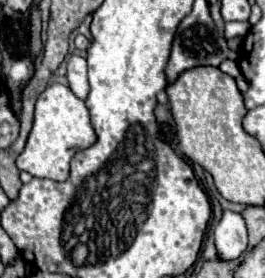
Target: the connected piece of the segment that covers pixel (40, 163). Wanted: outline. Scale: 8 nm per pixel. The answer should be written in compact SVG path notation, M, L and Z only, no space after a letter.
M54 83L54 85L48 85L38 95L36 111L34 111L34 125L28 135L24 151L16 159L16 165L20 171L28 171L32 177L66 181L72 155L80 149L90 147L94 141L96 141L96 135L94 135L84 101L78 99L70 91L70 87Z

